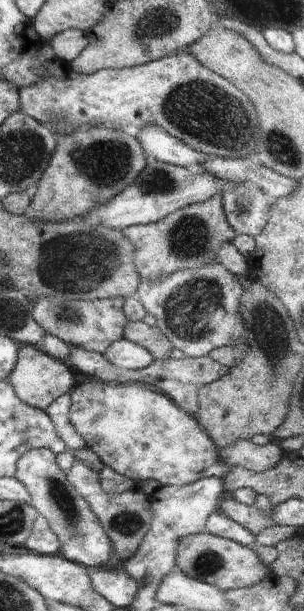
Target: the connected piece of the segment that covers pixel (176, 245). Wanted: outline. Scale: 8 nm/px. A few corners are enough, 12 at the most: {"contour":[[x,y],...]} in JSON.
{"contour":[[221,193],[122,231],[141,278],[213,263],[237,236]]}

